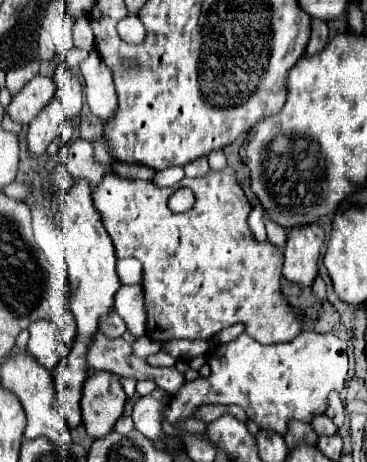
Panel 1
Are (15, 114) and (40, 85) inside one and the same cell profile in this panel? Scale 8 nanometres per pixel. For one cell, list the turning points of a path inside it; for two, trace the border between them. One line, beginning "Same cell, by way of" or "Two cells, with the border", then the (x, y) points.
Same cell, by way of (15, 113), (26, 96)

